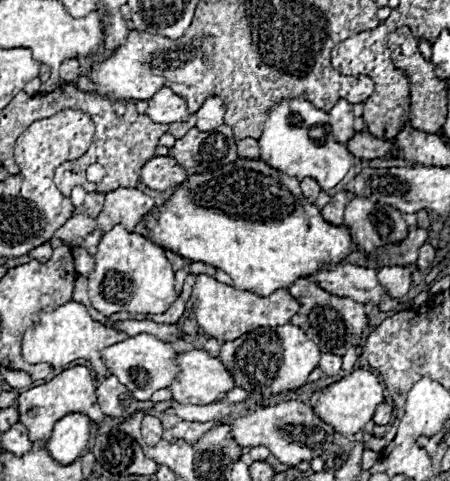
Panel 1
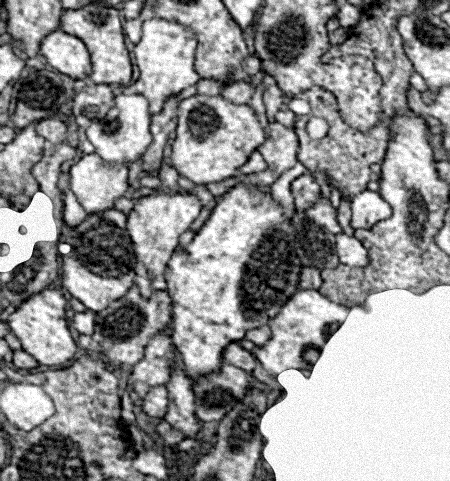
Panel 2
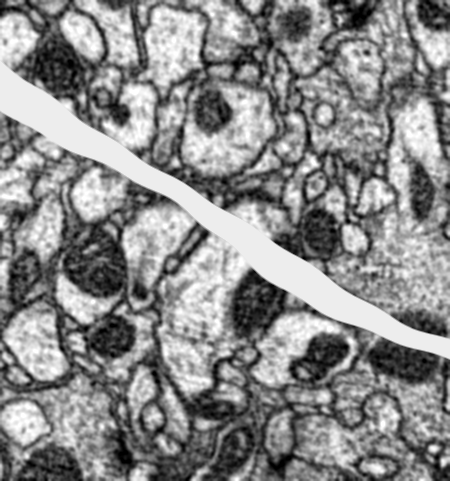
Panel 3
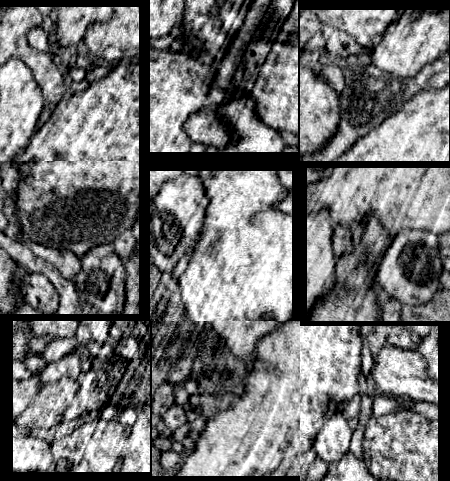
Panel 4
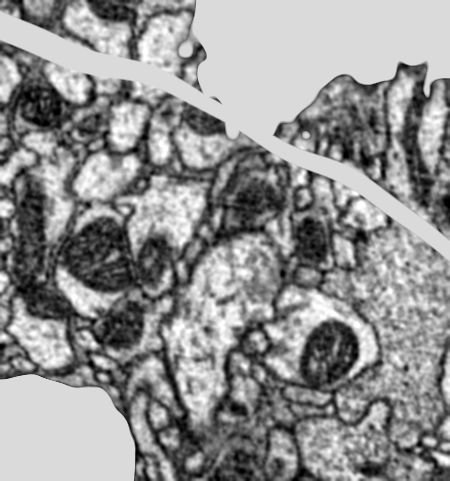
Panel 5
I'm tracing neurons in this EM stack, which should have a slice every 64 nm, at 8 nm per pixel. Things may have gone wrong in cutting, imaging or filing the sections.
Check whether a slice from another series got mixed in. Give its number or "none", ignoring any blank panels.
4

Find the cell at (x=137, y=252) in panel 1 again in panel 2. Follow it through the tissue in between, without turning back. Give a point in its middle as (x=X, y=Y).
(x=215, y=138)

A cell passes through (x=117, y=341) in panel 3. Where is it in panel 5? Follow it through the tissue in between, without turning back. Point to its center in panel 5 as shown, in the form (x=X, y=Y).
(x=131, y=330)

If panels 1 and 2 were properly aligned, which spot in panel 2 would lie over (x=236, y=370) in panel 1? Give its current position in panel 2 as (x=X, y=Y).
(x=96, y=225)

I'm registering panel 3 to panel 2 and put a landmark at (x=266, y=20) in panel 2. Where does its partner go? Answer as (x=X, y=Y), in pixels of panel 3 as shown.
(x=275, y=0)

